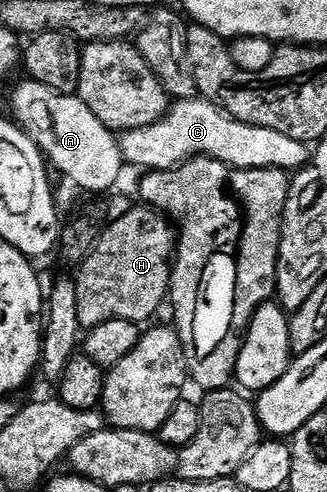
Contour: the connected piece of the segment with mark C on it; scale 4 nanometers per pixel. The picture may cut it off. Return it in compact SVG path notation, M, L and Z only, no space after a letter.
M204 99L174 100L164 117L147 127L120 134L119 142L124 164L138 165L141 171L176 169L195 157L210 157L237 169L286 171L300 171L311 160L311 149L306 142L291 139L274 129L236 121L214 102Z

